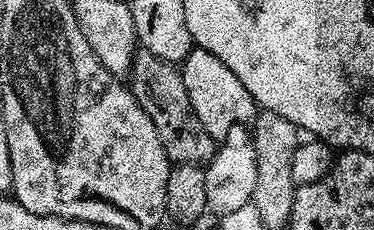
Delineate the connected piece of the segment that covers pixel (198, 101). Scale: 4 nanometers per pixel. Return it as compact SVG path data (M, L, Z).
M193 47L186 55L186 59L179 66L182 75L182 83L186 83L186 95L190 95L190 107L194 107L194 115L202 127L218 143L223 142L224 137L232 127L247 126L255 118L258 112L256 100L242 87L238 75L218 59L218 55L210 55L210 51Z

